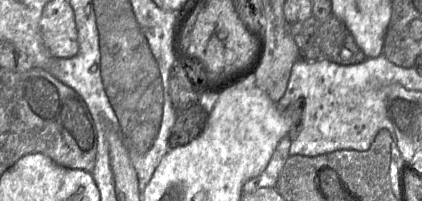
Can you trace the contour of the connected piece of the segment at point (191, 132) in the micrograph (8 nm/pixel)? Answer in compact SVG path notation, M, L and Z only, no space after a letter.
M189 106L175 119L169 142L175 142L175 148L185 146L204 133L207 123L208 114L201 106Z

